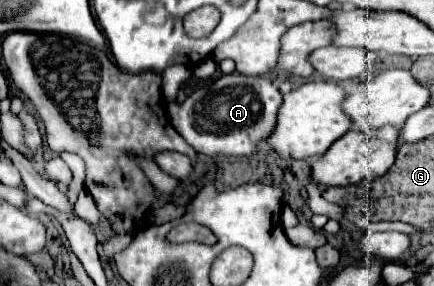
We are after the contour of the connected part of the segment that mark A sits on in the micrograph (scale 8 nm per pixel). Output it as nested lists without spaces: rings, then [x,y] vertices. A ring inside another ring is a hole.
[[[232,72],[220,76],[212,86],[192,92],[182,104],[170,104],[168,110],[172,114],[172,124],[182,126],[182,138],[192,146],[196,144],[196,150],[208,156],[252,156],[256,152],[256,142],[262,142],[274,130],[280,104],[282,94],[270,78]]]

